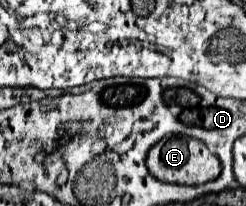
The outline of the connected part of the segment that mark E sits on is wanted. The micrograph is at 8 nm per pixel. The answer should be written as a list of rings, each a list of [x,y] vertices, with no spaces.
[[[171,135],[171,137],[163,137],[149,149],[147,169],[153,177],[157,177],[159,181],[165,181],[165,183],[199,185],[199,183],[207,183],[207,181],[215,179],[221,173],[221,163],[215,155],[211,155],[207,145],[201,143],[199,139],[185,137],[185,135]]]

